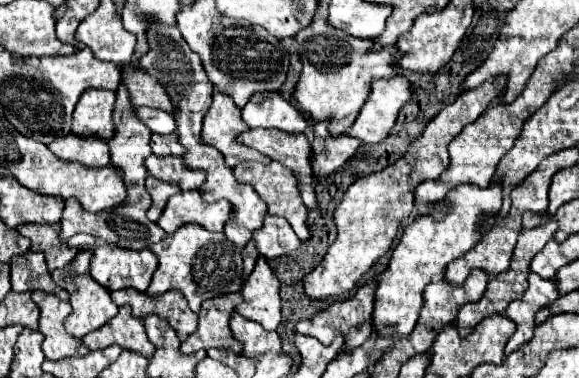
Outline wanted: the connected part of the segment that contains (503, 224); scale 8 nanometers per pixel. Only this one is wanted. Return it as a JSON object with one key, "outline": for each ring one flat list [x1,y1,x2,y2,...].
{"outline":[[516,212,498,220,494,228,490,228,484,234,480,244,476,244,470,252,466,252,466,256,454,260,446,268,444,280,452,286,462,286,474,268,480,268,492,276,496,276,498,272,506,272,510,266,510,258,512,258,518,234,522,230,520,220,522,220,522,214,516,214]]}

